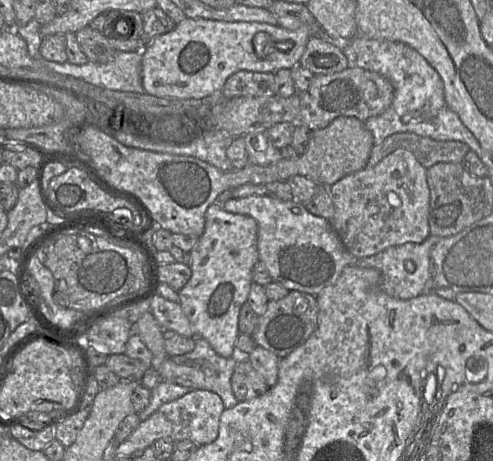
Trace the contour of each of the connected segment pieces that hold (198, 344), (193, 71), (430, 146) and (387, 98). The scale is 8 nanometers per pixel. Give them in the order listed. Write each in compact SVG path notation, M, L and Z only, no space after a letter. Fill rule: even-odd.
M201 336L192 337L195 347L191 352L172 356L178 365L191 366L203 372L203 385L196 388L217 393L226 409L234 407L238 400L231 387L231 376L237 364L232 357L222 357L217 354L206 339Z
M185 18L183 21L175 25L175 28L167 33L161 34L156 36L149 44L147 44L142 49L142 62L141 62L141 80L142 85L144 88L144 91L149 94L160 98L172 98L172 99L201 99L207 96L212 95L213 93L219 93L221 92L225 82L227 79L234 73L246 70L246 71L252 71L252 72L259 72L259 73L276 73L277 71L281 69L293 69L296 66L300 66L299 62L301 59L301 56L305 52L308 40L312 36L320 36L321 38L324 38L337 46L339 49L343 49L347 44L351 42L351 40L344 40L344 39L330 39L326 36L325 33L321 32L318 35L311 34L311 31L309 30L308 26L301 26L297 30L288 30L285 28L282 28L278 25L270 25L267 23L260 23L260 22L224 22L224 21L217 21L217 20L209 20L209 19L202 19L202 18ZM262 32L266 33L269 36L269 39L271 40L271 43L279 43L279 42L292 42L292 48L288 50L287 52L281 52L277 50L274 46L271 48L265 48L263 46L264 43L259 44L258 46L261 46L263 50L258 51L258 54L256 50L254 49L254 43L253 40L257 33Z
M398 132L374 145L365 168L374 167L400 148L410 151L425 169L440 162L461 163L470 151L469 146L460 141L438 141L411 132Z
M351 68L328 75L315 75L309 88L300 94L300 112L296 125L307 127L310 131L327 127L334 119L340 116L356 117L362 122L368 118L384 112L392 103L394 88L391 82L380 74L362 68Z

